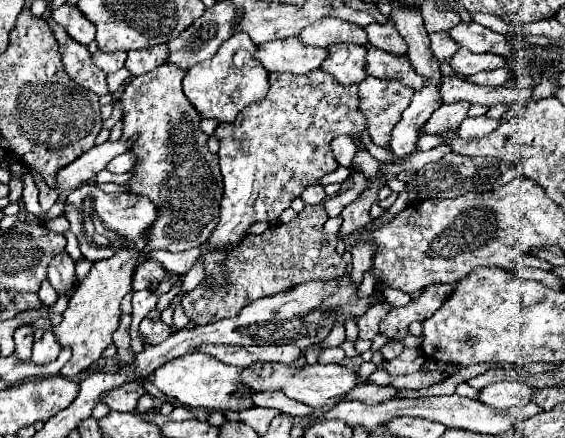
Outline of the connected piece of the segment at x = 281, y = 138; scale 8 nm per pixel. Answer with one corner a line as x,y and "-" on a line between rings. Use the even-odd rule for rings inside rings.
313,69
305,75
293,73
269,73
269,91
259,103
245,107
233,123
219,123
215,137
221,143
219,165
223,173
223,199
221,199
221,221
209,237
211,247
223,247
241,243
245,231
255,221
275,221
279,215
297,199
305,187
317,185
327,173
333,173
339,163
331,151
331,141
339,135
361,137
367,129
367,119
359,111
359,85
341,85
329,73

